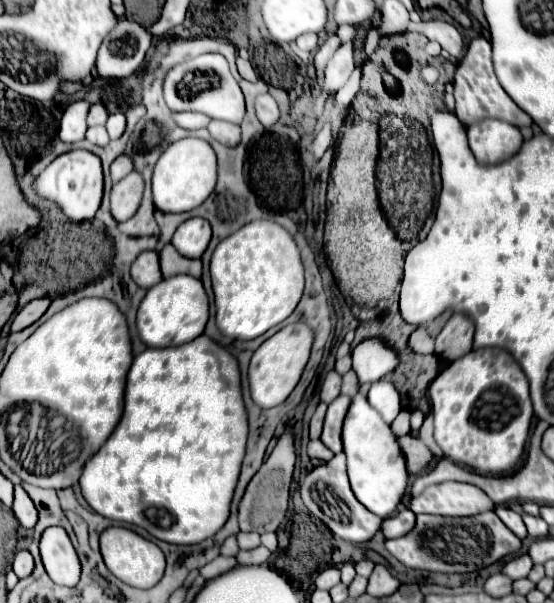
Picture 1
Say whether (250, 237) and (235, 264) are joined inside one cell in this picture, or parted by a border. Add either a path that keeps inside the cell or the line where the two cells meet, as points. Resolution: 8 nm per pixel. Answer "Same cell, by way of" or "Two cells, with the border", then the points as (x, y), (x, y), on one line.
Same cell, by way of (241, 251)

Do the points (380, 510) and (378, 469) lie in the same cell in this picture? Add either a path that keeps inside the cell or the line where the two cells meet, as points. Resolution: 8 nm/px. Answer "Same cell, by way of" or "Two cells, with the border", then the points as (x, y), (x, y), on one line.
Same cell, by way of (376, 490)

